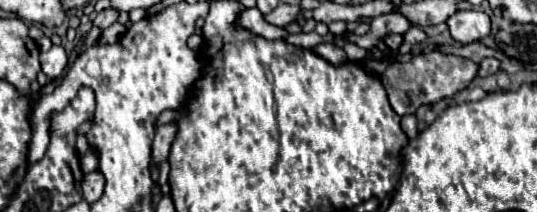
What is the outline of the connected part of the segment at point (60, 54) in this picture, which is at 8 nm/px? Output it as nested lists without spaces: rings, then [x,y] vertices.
[[[53,45],[49,51],[41,53],[41,67],[43,67],[43,73],[49,79],[61,77],[65,67],[67,67],[67,53],[65,53],[65,49],[61,45]]]

